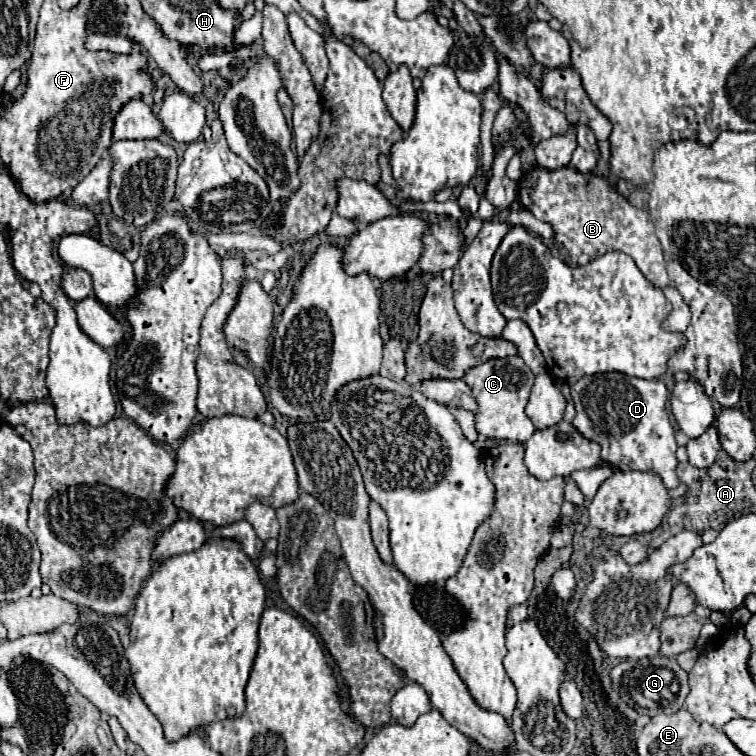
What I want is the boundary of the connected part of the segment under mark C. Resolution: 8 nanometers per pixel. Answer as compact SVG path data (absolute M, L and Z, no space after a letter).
M518 355L504 359L488 359L486 363L468 369L468 373L464 373L462 379L472 389L472 395L478 405L474 413L474 425L480 435L516 443L526 443L532 437L536 427L526 417L524 407L528 403L528 395L534 383L534 373L524 365L524 361Z

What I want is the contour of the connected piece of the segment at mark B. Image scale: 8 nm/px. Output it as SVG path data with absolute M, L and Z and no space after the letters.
M534 167L520 179L518 185L520 203L540 221L546 221L556 231L556 241L562 243L572 263L584 265L608 251L622 251L630 255L638 269L656 287L666 287L670 283L660 241L654 233L654 223L646 211L632 207L620 193L616 193L606 179L594 173L580 173L570 167L548 171Z

